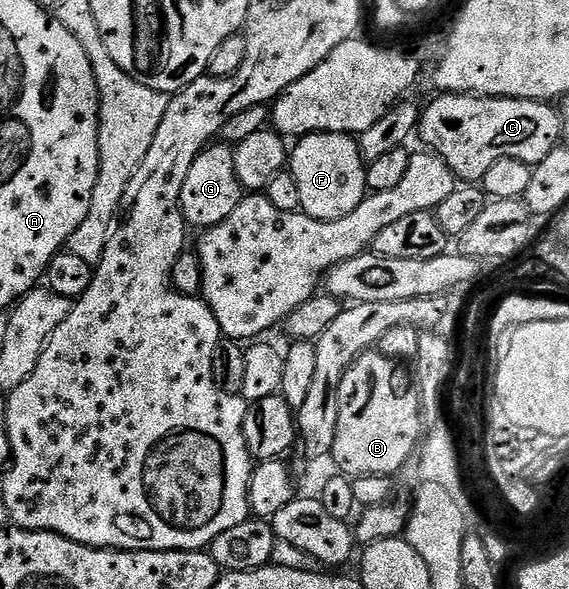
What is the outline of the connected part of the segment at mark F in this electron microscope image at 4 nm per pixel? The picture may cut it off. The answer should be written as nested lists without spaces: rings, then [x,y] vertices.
[[[312,132],[292,145],[287,156],[287,170],[295,178],[299,189],[301,211],[316,220],[347,218],[367,195],[365,169],[367,161],[361,157],[361,145],[352,135],[343,132]]]

